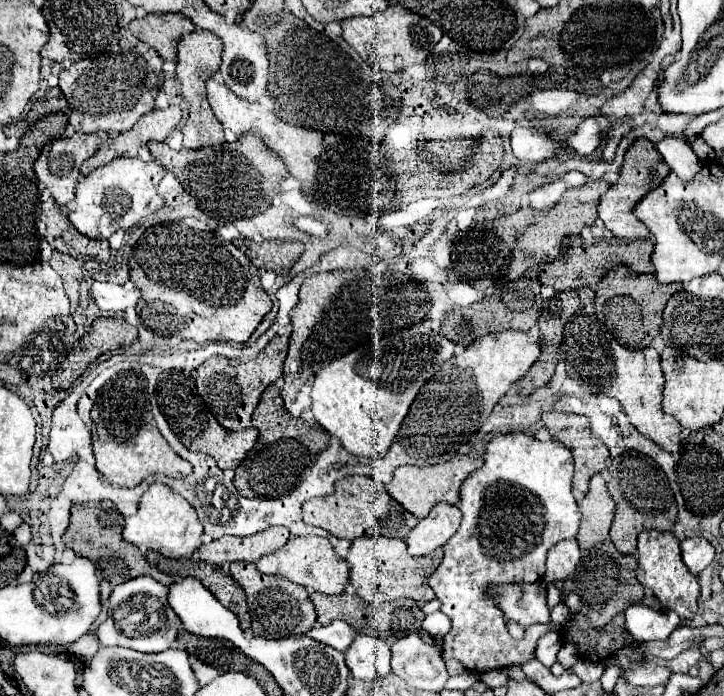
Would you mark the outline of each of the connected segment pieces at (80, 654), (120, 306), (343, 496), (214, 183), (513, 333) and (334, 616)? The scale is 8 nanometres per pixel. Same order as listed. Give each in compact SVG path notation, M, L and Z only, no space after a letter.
M89 632L89 634L85 634L83 638L79 638L79 640L69 648L69 652L71 652L73 656L77 656L79 660L89 662L89 660L93 658L93 654L97 652L97 648L99 648L99 640L97 640L95 632Z
M93 282L91 296L101 310L111 314L125 312L131 306L137 306L141 294L137 292L133 282L127 284L109 284L109 282Z
M347 476L339 480L331 496L313 498L303 506L303 520L309 526L321 526L335 538L347 540L355 540L363 534L405 538L411 528L419 522L413 514L409 514L397 500L387 494L383 484L379 484L371 476Z
M245 134L233 144L179 152L159 142L159 162L165 170L173 172L181 180L183 188L191 196L199 200L203 212L219 220L251 218L265 212L279 192L281 182L289 176L283 160L273 150L265 148L263 140L253 134Z
M505 330L501 334L487 334L465 348L463 354L453 356L449 364L457 368L457 372L465 372L469 376L469 384L473 390L483 390L483 412L491 412L493 406L505 396L513 382L523 378L527 370L539 358L539 344L531 342L529 336L521 330Z
M311 594L311 602L317 608L317 620L327 626L333 620L345 620L357 632L371 634L371 616L375 616L373 608L357 594L343 596L325 596Z

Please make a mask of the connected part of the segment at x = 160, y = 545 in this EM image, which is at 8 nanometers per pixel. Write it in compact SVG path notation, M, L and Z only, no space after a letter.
M161 482L149 486L149 490L139 502L137 514L127 518L123 528L123 538L127 542L135 546L145 546L167 558L189 558L201 546L201 534L203 528L197 518L197 512L193 512L193 506Z

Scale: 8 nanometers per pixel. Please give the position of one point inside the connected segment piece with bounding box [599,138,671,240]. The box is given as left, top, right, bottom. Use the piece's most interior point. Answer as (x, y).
(644, 168)

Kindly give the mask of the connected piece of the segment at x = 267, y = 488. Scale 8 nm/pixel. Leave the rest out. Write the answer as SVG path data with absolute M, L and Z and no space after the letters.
M275 384L267 386L267 392L263 392L255 412L251 426L259 430L259 440L253 446L253 450L245 456L245 460L239 464L235 474L235 488L243 496L261 496L261 498L279 498L293 490L293 486L299 482L301 472L315 462L317 454L323 452L329 446L329 434L325 428L321 428L317 422L307 422L303 418L295 418L287 412L283 406L281 392Z

